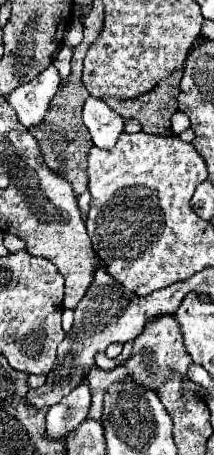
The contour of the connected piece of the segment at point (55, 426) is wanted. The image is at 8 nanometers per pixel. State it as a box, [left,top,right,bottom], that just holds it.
[46,383,90,439]

